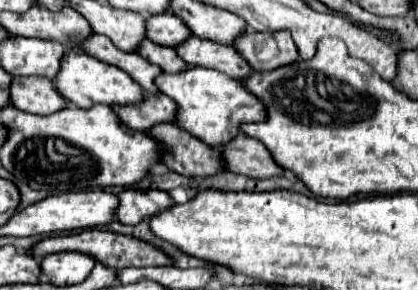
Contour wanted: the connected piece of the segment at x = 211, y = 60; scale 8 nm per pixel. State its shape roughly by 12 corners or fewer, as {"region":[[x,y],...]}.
{"region":[[192,36],[176,52],[190,66],[246,80],[252,66],[236,48]]}

